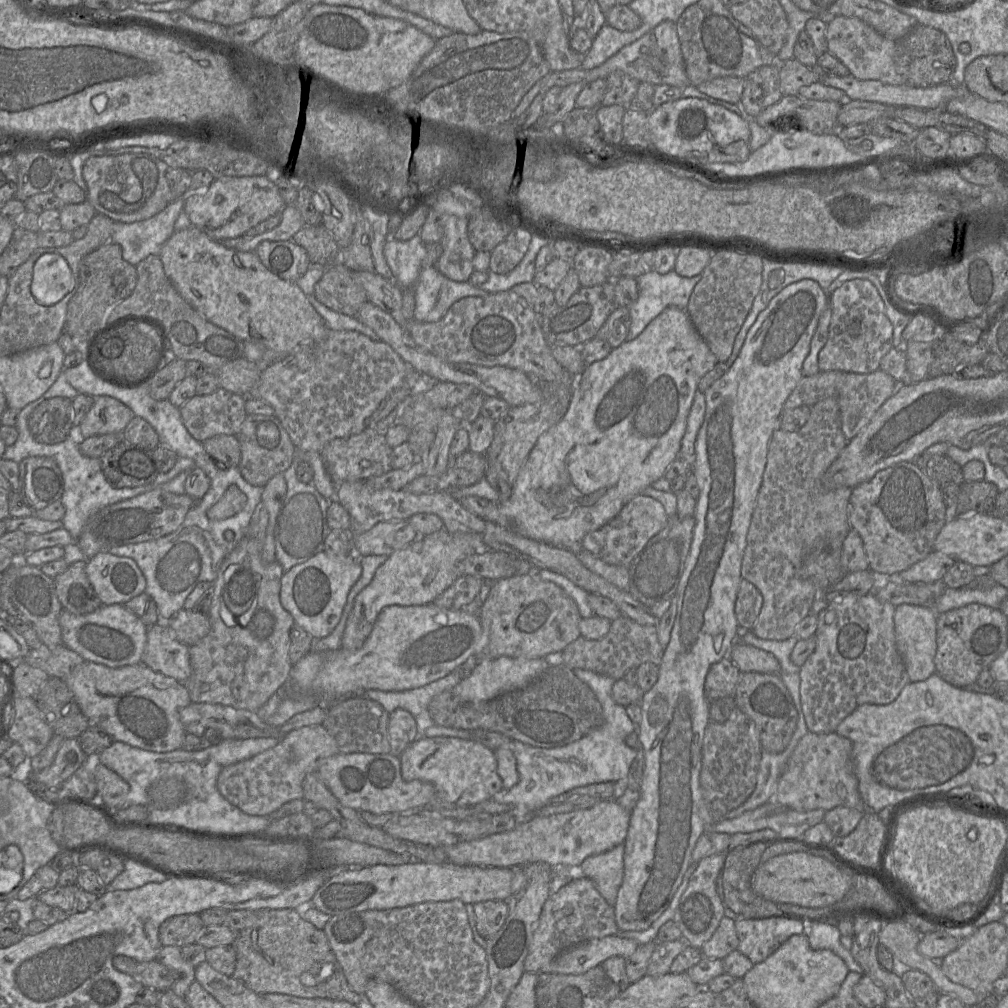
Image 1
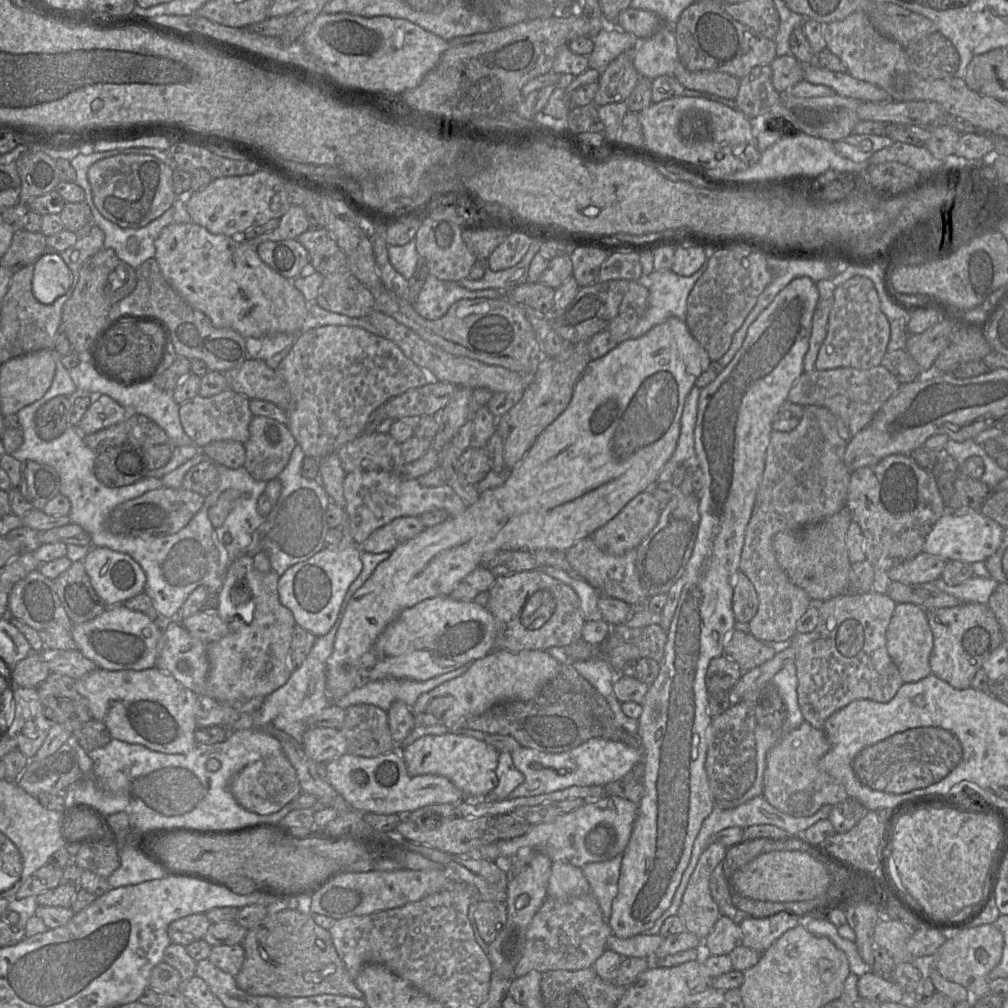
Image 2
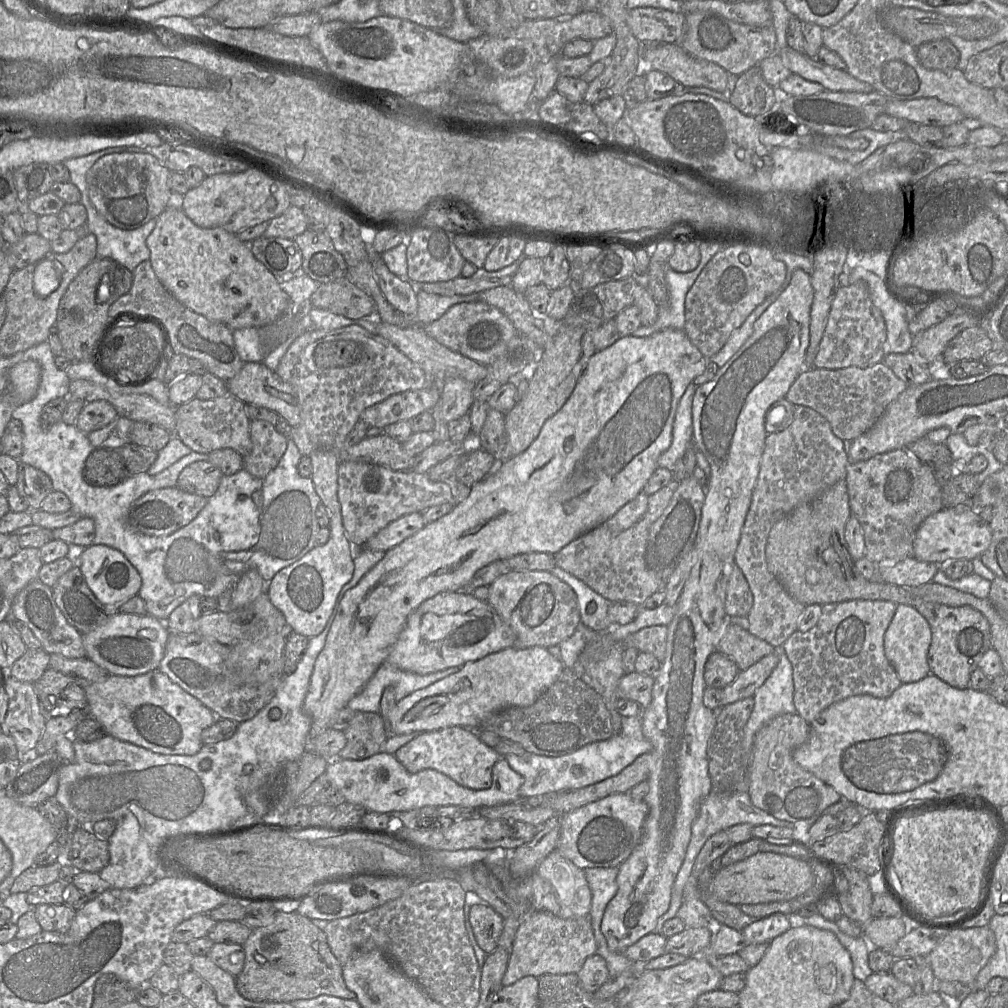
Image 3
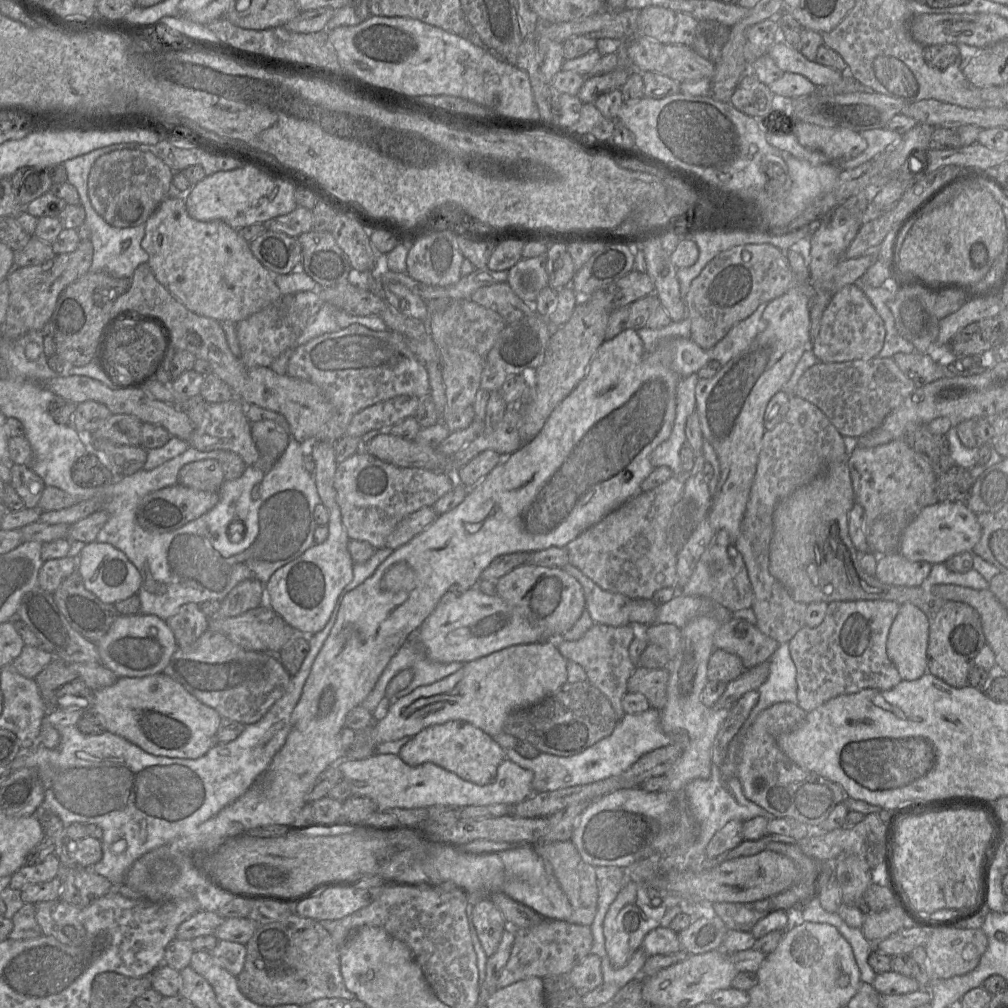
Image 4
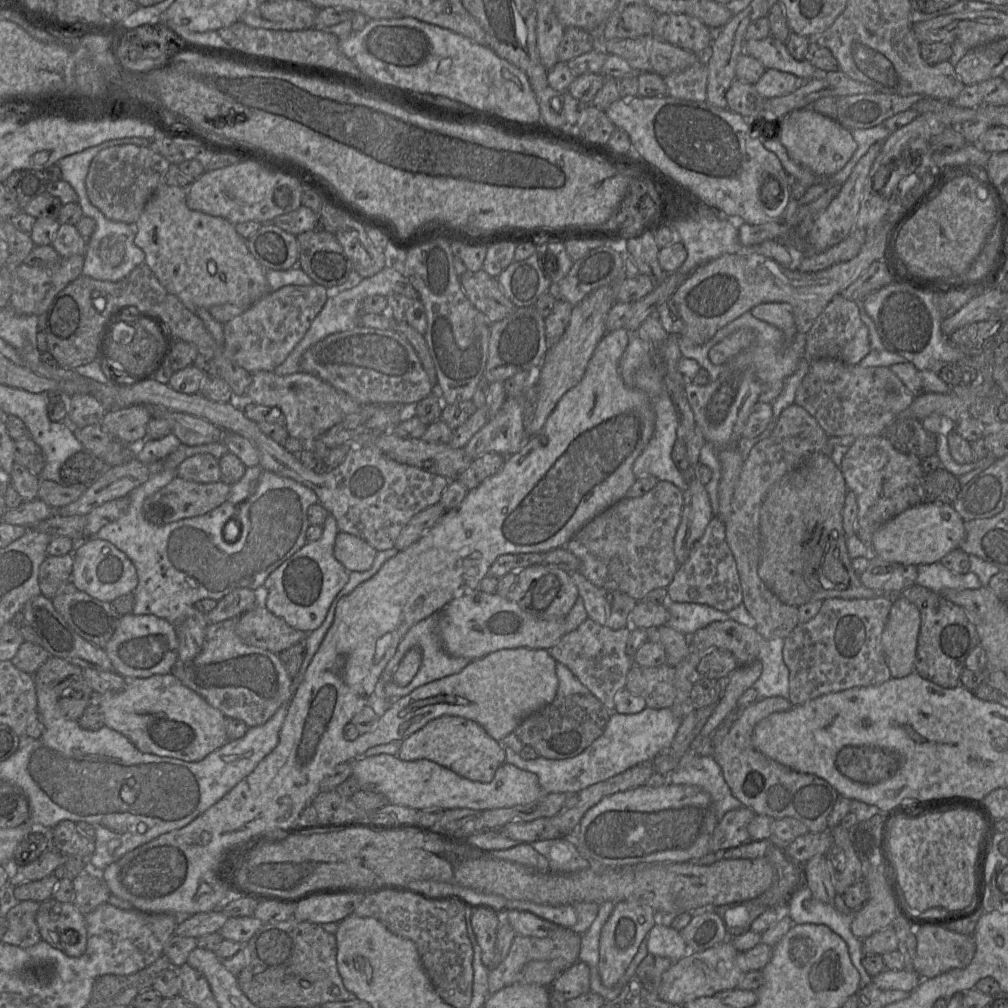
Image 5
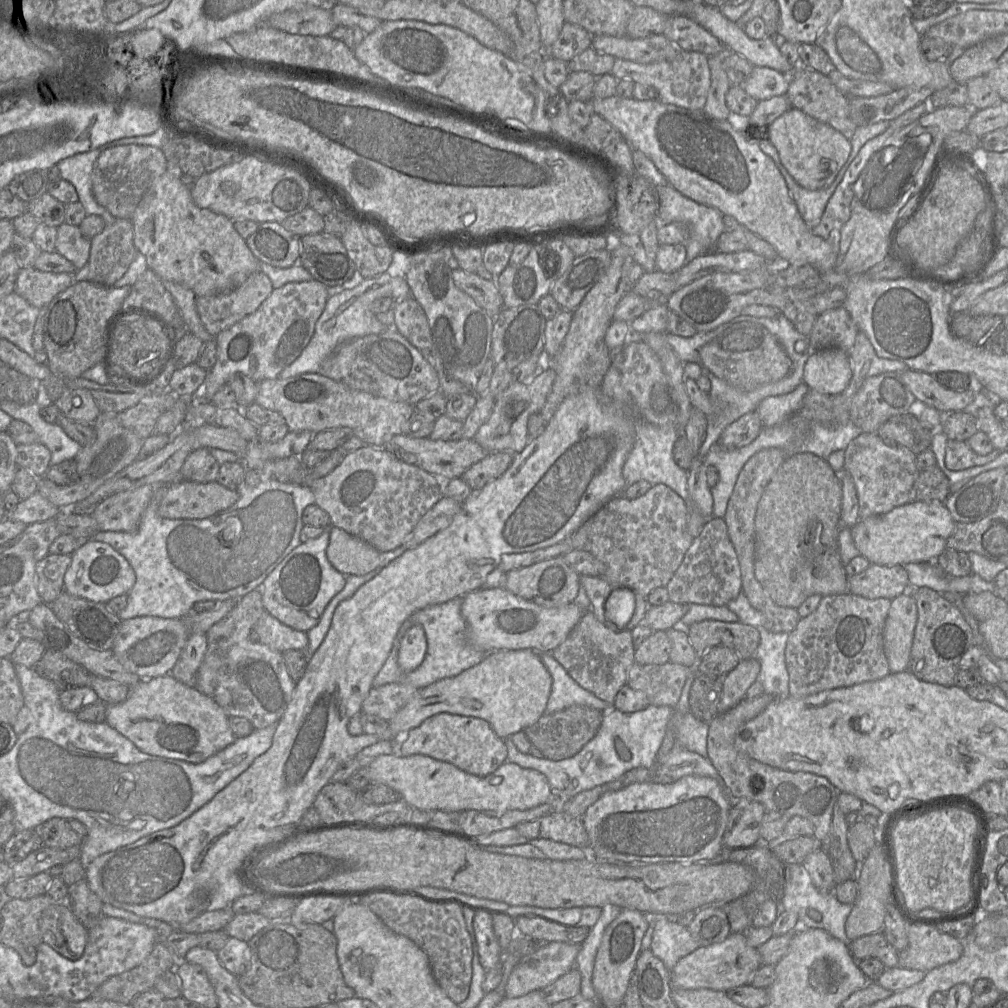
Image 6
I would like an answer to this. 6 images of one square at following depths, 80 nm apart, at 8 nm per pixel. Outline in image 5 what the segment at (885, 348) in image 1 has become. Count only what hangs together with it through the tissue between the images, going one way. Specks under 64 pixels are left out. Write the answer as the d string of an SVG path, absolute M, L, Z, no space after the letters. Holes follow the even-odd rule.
M840 294L836 295L806 335L806 357L808 359L833 358L848 365L856 365L869 351L869 331L860 316L860 302L847 300Z

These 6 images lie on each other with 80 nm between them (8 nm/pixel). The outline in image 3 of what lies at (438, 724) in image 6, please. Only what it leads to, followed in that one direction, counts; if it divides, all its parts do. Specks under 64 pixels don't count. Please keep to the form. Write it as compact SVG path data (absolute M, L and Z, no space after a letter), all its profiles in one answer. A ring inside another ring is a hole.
M460 726L421 733L400 747L395 756L410 773L434 769L449 776L461 786L473 790L488 789L492 786L493 766L502 757L494 748L480 740L476 730Z

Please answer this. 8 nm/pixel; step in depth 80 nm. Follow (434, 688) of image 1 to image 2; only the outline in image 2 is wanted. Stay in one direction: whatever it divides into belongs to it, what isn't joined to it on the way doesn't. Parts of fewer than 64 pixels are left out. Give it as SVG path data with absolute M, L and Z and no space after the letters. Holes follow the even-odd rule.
M470 664L462 665L453 671L425 681L394 678L363 681L345 696L333 701L332 704L344 710L357 704L371 704L387 712L394 701L401 701L411 708L421 694L461 676L469 669L469 666Z

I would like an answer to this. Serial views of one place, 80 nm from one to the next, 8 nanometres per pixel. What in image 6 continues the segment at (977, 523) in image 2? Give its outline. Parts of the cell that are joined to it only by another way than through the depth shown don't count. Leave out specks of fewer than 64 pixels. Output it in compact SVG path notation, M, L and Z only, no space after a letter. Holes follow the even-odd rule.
M914 500L886 514L859 519L850 531L860 556L870 564L904 566L934 562L947 549L946 542L955 527L956 523L943 503Z

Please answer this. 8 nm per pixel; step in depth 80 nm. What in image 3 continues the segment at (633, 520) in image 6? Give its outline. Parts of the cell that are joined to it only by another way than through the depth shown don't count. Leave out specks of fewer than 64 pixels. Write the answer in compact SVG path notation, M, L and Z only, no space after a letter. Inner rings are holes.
M672 478L667 486L651 494L645 514L629 529L613 533L601 524L580 535L555 554L555 565L583 581L608 601L626 601L643 606L652 594L665 589L666 580L648 568L645 551L652 525L668 506L679 484Z

